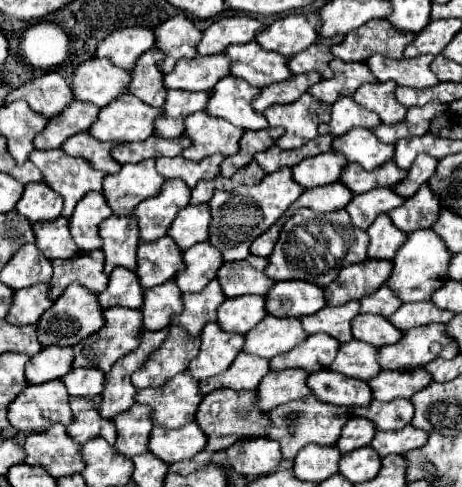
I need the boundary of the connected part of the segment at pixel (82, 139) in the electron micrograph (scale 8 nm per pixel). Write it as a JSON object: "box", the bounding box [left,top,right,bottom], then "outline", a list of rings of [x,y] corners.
{"box":[62,132,120,174],"outline":[[[86,132],[82,134],[74,134],[70,136],[64,144],[62,150],[70,156],[80,156],[84,158],[94,170],[102,170],[106,174],[114,174],[120,170],[120,166],[110,158],[110,148],[114,144],[112,142],[100,142],[90,138]]]}

